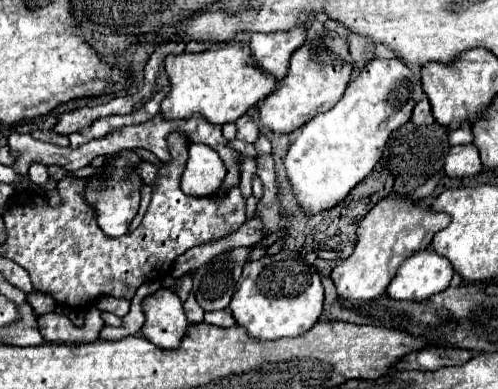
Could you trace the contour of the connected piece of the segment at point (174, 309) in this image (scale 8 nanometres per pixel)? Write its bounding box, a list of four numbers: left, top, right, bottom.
[142,289,188,347]

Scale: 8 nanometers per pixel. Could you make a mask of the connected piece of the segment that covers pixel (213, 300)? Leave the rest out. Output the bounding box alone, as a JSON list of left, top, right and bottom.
[192,247,252,311]

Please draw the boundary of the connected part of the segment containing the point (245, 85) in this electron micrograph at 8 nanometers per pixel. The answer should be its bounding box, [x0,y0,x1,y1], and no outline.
[162,43,278,125]

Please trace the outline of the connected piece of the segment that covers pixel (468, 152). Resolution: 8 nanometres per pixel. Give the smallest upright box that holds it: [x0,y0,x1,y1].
[444,143,482,177]

